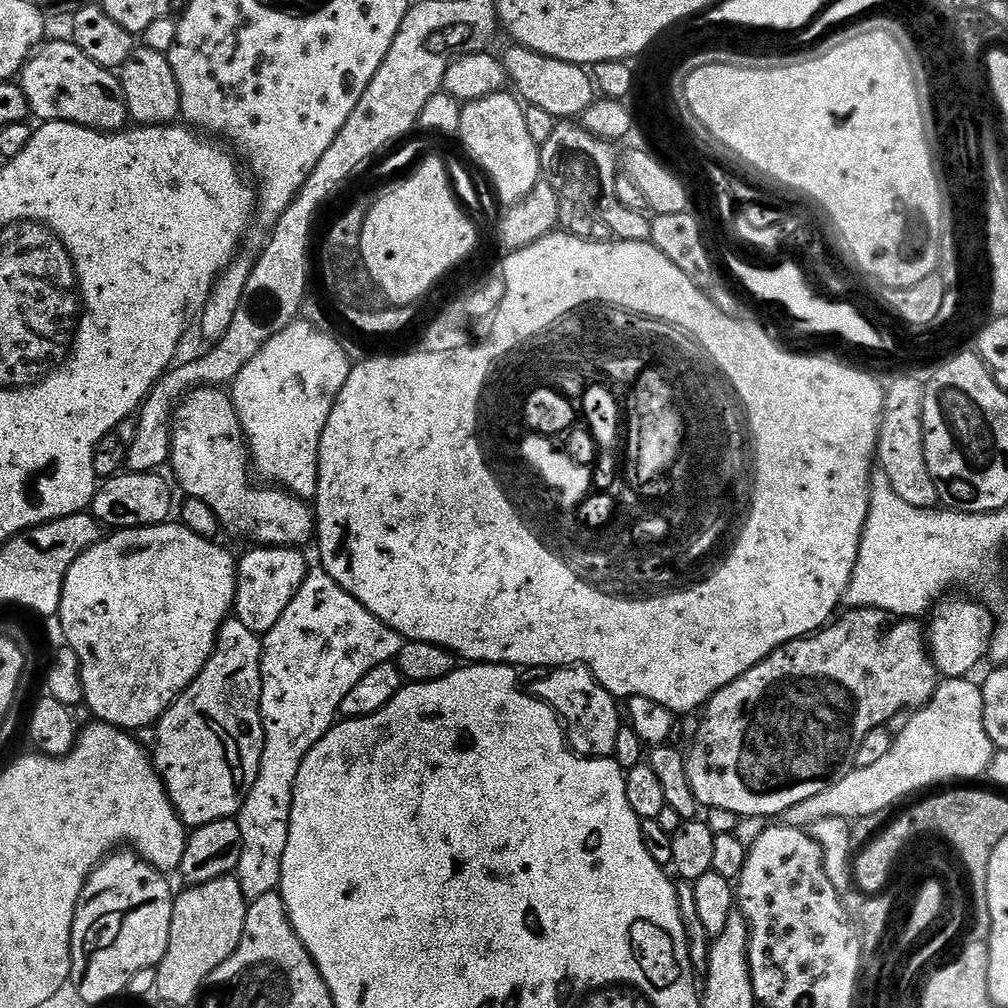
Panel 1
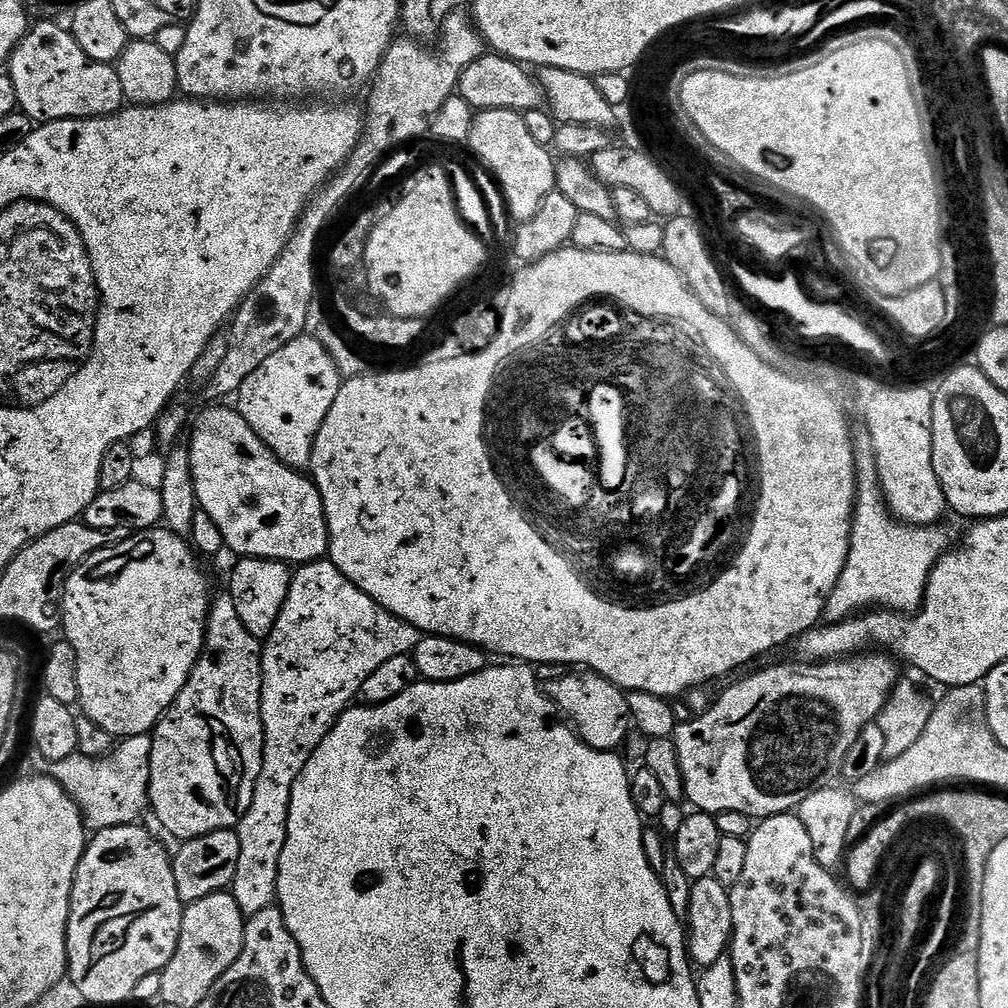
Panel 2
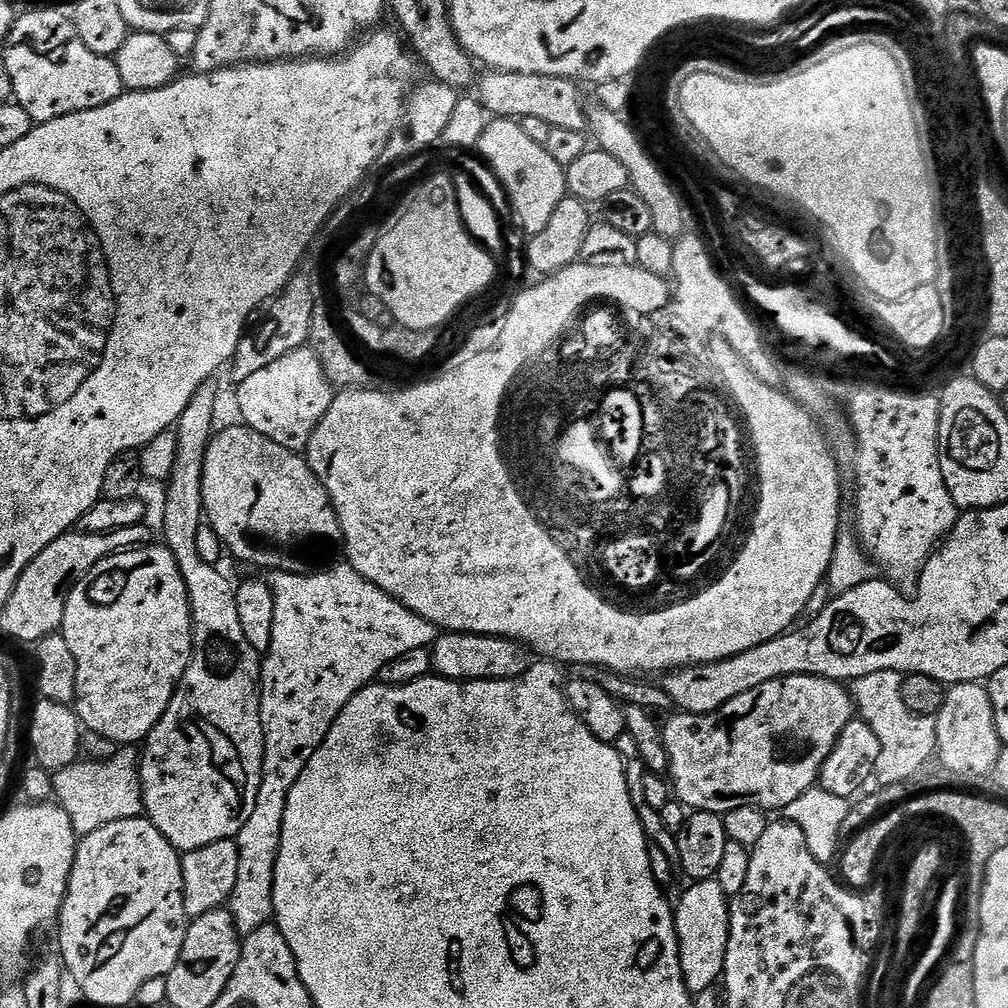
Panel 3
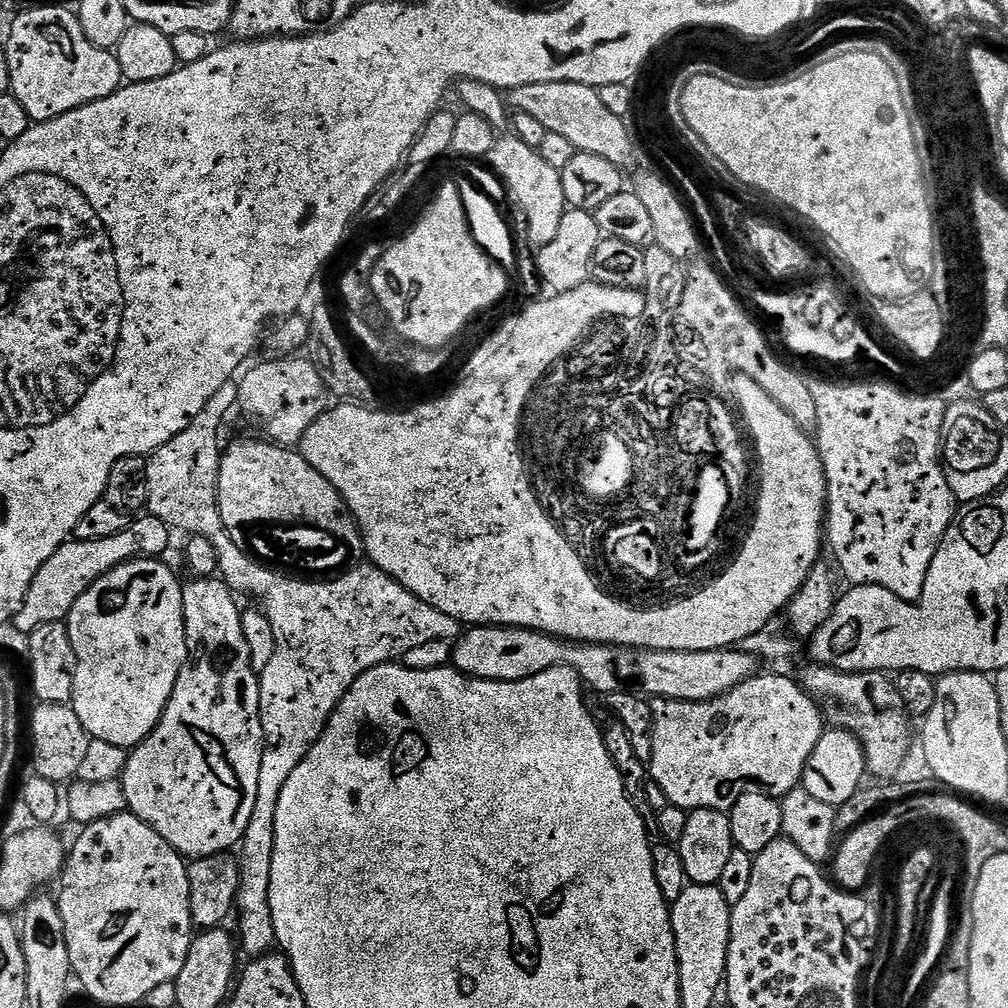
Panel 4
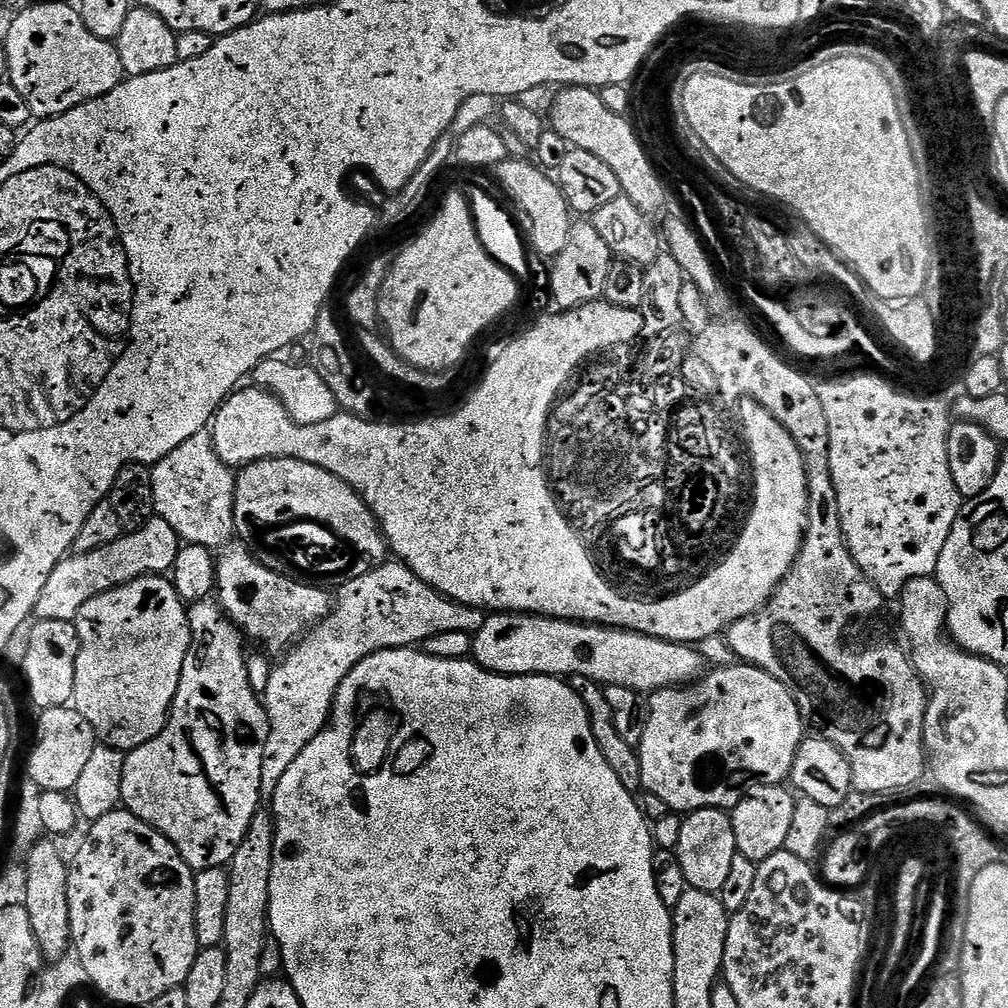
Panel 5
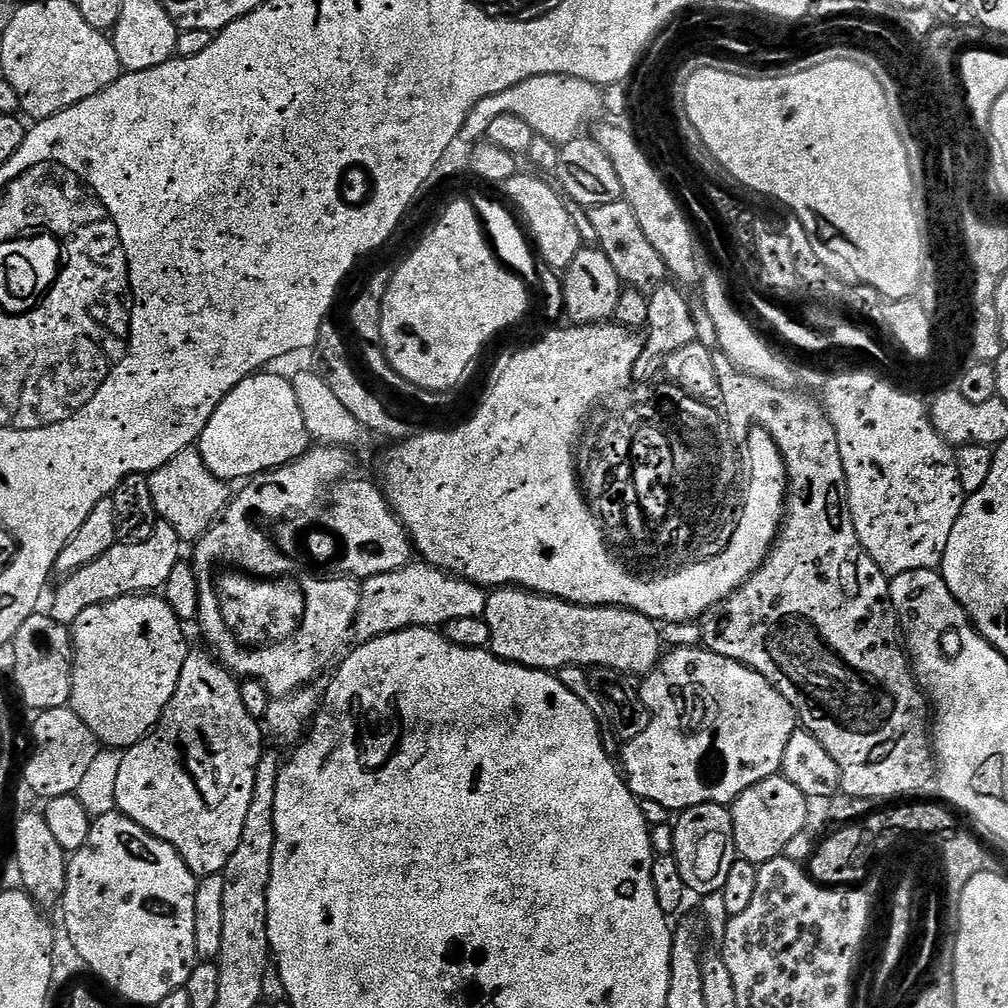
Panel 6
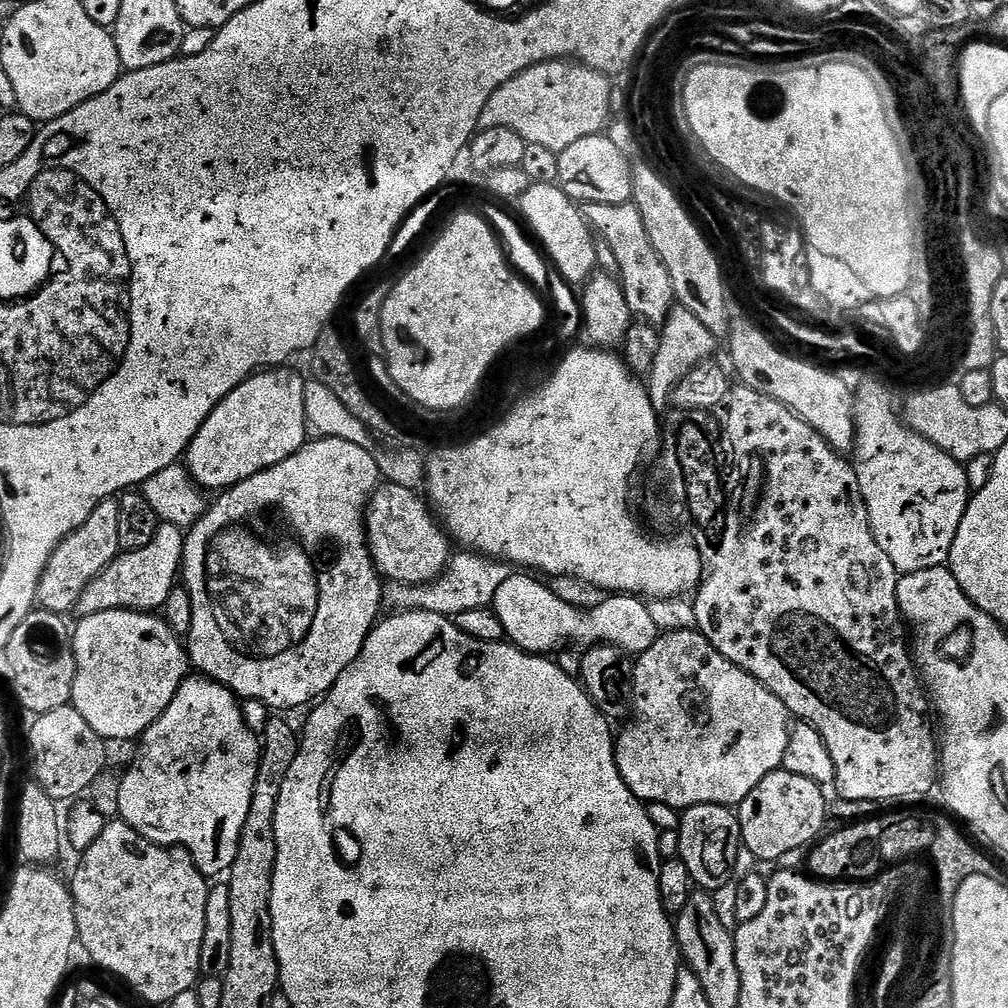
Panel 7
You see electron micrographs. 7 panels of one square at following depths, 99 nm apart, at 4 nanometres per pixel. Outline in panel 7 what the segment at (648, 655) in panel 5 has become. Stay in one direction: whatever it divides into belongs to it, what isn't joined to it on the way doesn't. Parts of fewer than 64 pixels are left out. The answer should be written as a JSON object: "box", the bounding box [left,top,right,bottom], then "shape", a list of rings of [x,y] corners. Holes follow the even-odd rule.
{"box":[490,574,658,654],"shape":[[[509,574],[506,578],[506,582],[502,582],[502,586],[498,586],[498,594],[494,594],[494,598],[492,599],[492,603],[490,605],[492,612],[494,614],[498,614],[498,622],[502,622],[502,630],[504,631],[507,643],[514,645],[515,648],[520,648],[524,652],[531,652],[533,654],[552,654],[557,650],[564,650],[569,646],[576,646],[572,644],[584,644],[583,646],[608,645],[616,648],[621,654],[628,654],[628,652],[632,652],[631,654],[639,654],[641,652],[645,652],[646,650],[650,650],[650,646],[654,646],[654,642],[656,641],[656,637],[658,635],[658,629],[654,626],[654,618],[650,618],[648,604],[645,603],[641,597],[630,596],[627,594],[608,594],[603,597],[604,601],[602,601],[601,604],[596,604],[593,608],[580,609],[576,604],[567,604],[567,602],[564,601],[554,589],[547,588],[544,584],[539,584],[539,582],[535,579],[539,580],[532,574]]]}

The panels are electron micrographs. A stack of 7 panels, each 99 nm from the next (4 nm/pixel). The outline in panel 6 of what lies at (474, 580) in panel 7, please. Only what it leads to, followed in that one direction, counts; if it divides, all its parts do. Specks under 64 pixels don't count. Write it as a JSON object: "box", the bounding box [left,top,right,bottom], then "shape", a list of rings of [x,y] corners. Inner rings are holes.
{"box":[354,562,488,641],"shape":[[[413,562],[397,572],[378,574],[363,581],[354,632],[361,641],[366,641],[403,628],[439,629],[446,622],[454,622],[454,618],[483,617],[487,601],[488,592],[480,585],[452,576],[433,564]]]}

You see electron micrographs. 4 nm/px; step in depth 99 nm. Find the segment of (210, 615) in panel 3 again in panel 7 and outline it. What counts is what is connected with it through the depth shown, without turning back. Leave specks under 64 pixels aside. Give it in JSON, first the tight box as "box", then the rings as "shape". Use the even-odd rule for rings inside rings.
{"box":[119,674,261,878],"shape":[[[199,674],[189,675],[178,686],[170,706],[166,706],[164,713],[144,731],[144,735],[139,741],[139,744],[141,743],[140,753],[137,754],[136,761],[129,766],[128,773],[125,776],[123,774],[119,777],[119,819],[123,820],[125,824],[128,824],[135,832],[140,836],[144,836],[150,842],[163,844],[165,848],[185,848],[192,856],[194,863],[196,863],[196,868],[205,878],[216,878],[212,876],[218,875],[219,872],[220,875],[227,873],[228,869],[236,861],[238,846],[240,845],[240,835],[244,829],[246,818],[250,814],[252,795],[254,794],[256,769],[260,760],[261,745],[258,743],[257,733],[255,736],[252,732],[255,731],[243,720],[243,714],[240,712],[240,704],[237,697],[232,695],[229,688],[223,688],[218,682],[208,679],[206,676]]]}

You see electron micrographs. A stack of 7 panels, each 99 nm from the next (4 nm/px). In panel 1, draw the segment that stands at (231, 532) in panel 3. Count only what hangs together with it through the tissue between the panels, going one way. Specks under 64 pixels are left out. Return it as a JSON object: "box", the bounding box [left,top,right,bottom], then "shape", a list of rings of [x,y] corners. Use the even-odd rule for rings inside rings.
{"box":[171,386,316,548],"shape":[[[197,386],[176,405],[172,417],[171,468],[183,495],[206,502],[225,529],[233,528],[260,546],[300,548],[313,539],[316,518],[309,501],[279,486],[252,484],[250,453],[227,391],[216,386]]]}

